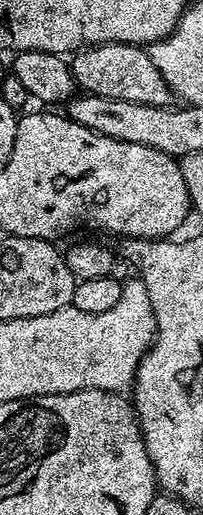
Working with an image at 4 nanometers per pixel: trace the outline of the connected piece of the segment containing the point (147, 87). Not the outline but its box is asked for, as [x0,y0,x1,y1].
[71,43,174,109]

